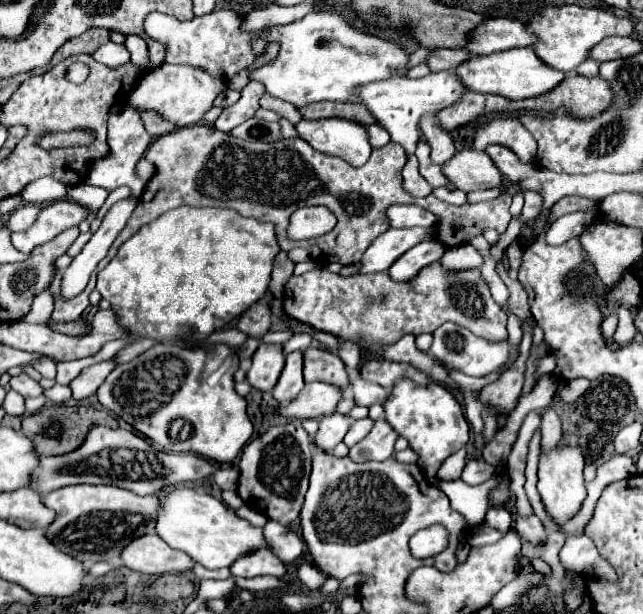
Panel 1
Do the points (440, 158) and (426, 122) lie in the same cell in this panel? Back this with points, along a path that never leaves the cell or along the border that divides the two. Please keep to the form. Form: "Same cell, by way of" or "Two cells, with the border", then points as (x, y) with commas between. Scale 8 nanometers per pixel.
Same cell, by way of (435, 141)

